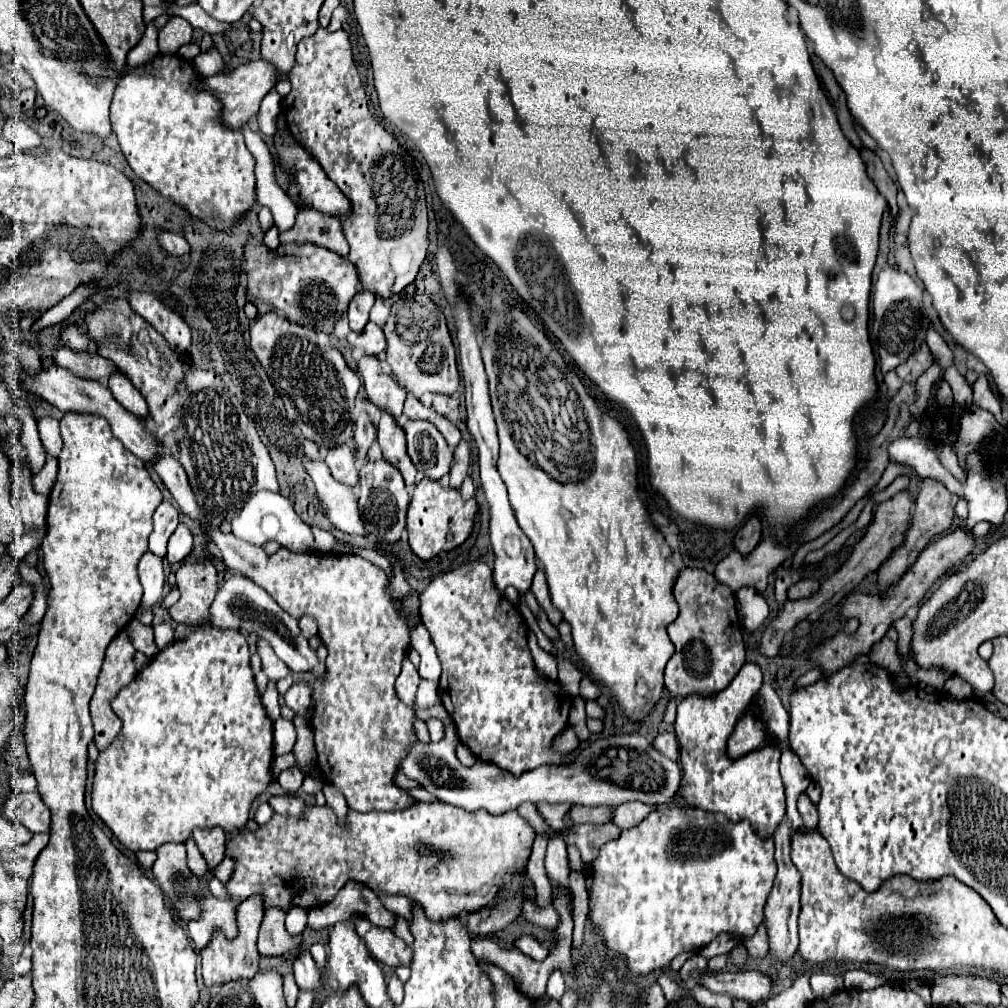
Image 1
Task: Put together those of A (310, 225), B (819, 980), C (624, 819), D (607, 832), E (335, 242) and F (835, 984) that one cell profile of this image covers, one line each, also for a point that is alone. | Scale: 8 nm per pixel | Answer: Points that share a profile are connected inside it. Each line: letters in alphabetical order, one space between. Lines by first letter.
A E
B F
C
D

